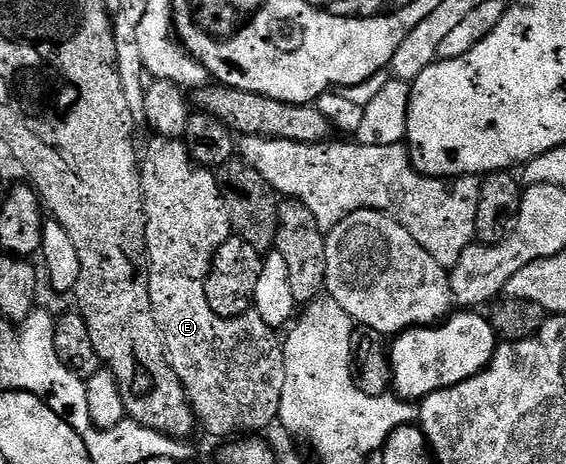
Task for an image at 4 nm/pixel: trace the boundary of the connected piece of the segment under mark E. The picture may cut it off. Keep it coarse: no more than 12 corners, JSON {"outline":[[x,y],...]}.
{"outline":[[185,140],[140,157],[152,315],[195,422],[278,421],[282,341],[204,295],[232,235]]}

